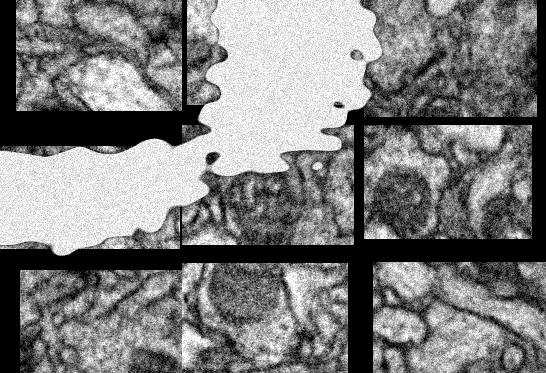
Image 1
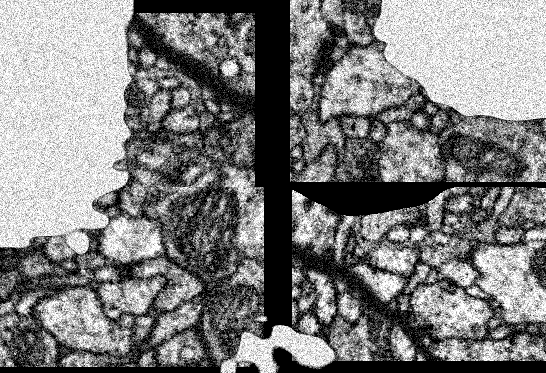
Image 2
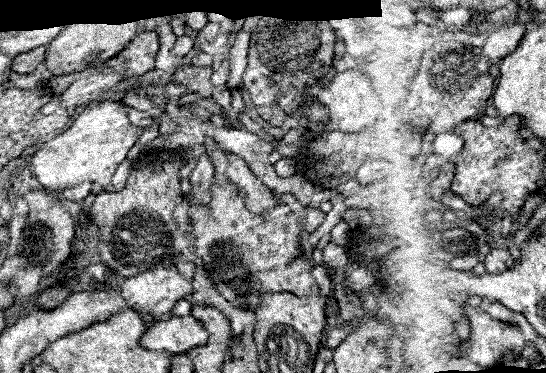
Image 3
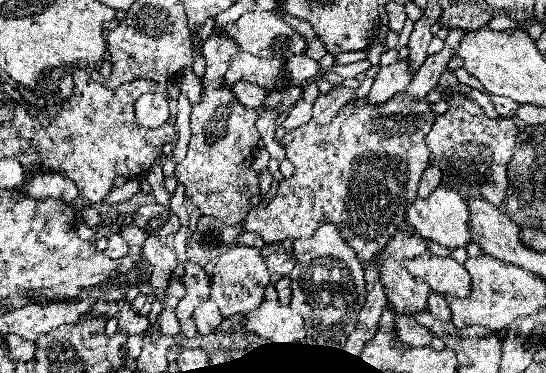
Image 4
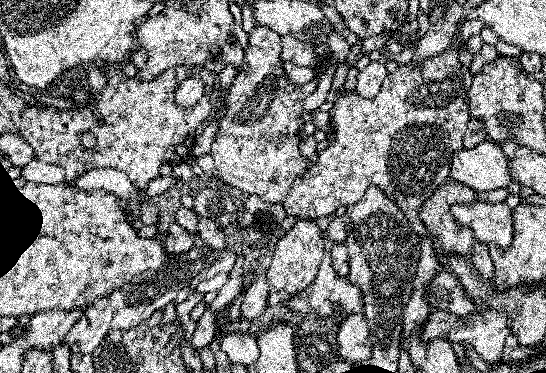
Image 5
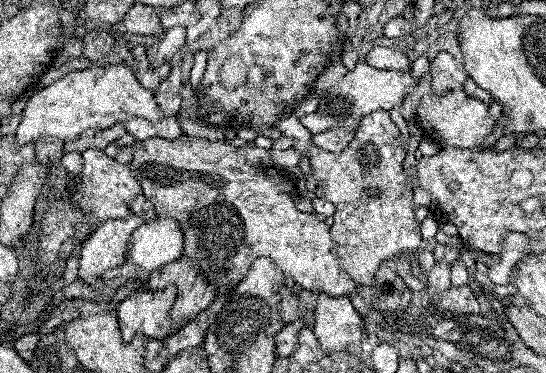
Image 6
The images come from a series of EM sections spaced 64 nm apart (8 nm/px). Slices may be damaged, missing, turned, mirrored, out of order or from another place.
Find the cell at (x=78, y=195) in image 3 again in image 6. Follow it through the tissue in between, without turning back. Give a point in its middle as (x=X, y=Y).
(x=49, y=150)

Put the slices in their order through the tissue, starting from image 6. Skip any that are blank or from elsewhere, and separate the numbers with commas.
6, 2, 5, 4, 1, 3

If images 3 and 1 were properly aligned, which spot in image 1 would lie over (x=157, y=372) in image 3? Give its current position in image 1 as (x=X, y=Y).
(x=418, y=362)

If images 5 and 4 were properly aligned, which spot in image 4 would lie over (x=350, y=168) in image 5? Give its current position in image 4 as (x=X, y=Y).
(x=306, y=200)

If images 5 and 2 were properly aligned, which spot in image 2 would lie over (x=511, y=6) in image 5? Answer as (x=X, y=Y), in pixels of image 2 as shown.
(x=385, y=71)

